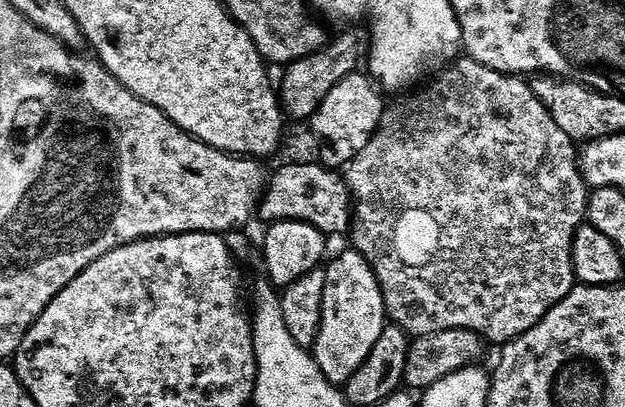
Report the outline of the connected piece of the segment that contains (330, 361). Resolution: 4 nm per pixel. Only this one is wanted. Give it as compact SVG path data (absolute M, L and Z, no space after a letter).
M363 259L358 263L354 266L334 265L328 269L330 286L324 306L326 314L312 350L320 371L339 387L345 386L346 381L356 375L388 324L384 295L373 267Z

